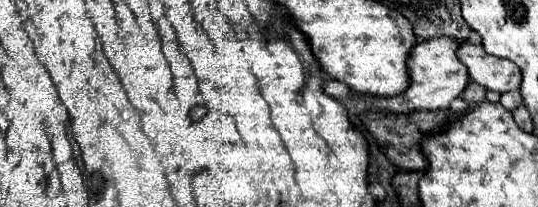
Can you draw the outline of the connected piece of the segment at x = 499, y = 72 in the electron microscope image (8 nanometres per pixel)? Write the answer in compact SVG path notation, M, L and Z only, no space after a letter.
M469 41L461 43L457 55L467 65L471 81L479 83L481 87L497 93L519 89L521 69L515 63L489 55L481 45L473 45Z

